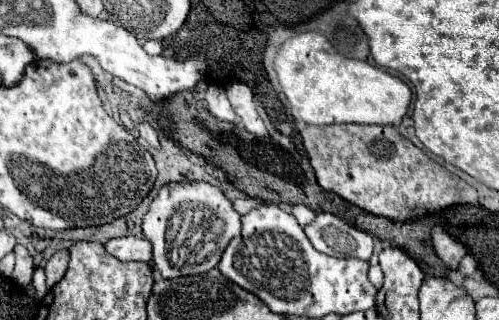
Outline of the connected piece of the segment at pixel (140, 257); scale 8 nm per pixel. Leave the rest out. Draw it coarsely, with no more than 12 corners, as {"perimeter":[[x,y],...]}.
{"perimeter":[[119,237],[105,251],[119,261],[151,263],[151,243],[143,237]]}

